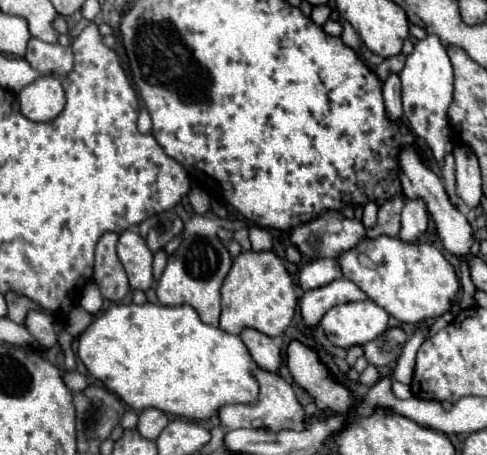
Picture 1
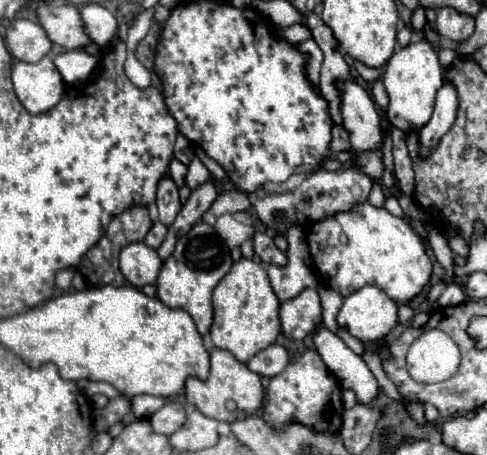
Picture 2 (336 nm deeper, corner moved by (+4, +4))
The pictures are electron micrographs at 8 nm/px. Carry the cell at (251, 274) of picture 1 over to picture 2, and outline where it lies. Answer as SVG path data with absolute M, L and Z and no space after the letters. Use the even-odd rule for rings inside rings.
M240 259L214 289L214 323L210 337L214 347L230 351L240 363L248 363L258 351L266 349L280 335L280 301L272 295L266 271L252 259Z

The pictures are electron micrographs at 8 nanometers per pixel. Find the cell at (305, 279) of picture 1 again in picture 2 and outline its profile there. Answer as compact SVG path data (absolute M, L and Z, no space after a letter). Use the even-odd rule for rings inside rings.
M292 225L286 231L286 241L288 241L288 251L286 251L288 265L266 269L270 285L276 293L276 297L280 299L280 303L296 297L304 287L318 285L302 227Z

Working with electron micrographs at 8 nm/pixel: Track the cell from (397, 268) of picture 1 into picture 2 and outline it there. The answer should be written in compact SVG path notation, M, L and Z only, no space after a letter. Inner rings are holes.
M368 201L354 205L350 211L340 211L312 223L306 239L314 269L326 285L342 297L348 297L364 285L376 285L396 303L408 303L426 287L432 275L432 263L426 255L424 243L410 223L402 217L394 217L384 207L370 205Z

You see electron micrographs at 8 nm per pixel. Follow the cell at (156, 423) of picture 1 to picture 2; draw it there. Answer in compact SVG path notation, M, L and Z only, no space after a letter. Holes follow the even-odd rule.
M168 401L164 407L160 407L160 411L156 411L150 417L150 423L152 423L152 429L156 433L172 435L172 433L176 433L184 425L184 419L186 419L184 403Z

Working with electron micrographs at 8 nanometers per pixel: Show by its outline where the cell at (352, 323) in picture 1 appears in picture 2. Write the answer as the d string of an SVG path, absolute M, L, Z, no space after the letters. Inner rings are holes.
M366 285L344 299L338 325L362 343L378 341L398 325L398 305L376 285Z

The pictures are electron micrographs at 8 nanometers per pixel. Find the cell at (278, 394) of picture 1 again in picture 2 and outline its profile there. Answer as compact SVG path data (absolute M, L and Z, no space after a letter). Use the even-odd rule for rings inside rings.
M210 349L210 375L206 381L198 377L188 377L186 379L186 401L194 405L198 411L204 415L230 423L232 419L240 419L240 415L248 415L248 411L258 411L262 405L264 389L260 383L260 375L248 371L244 363L240 363L230 351L224 349Z

